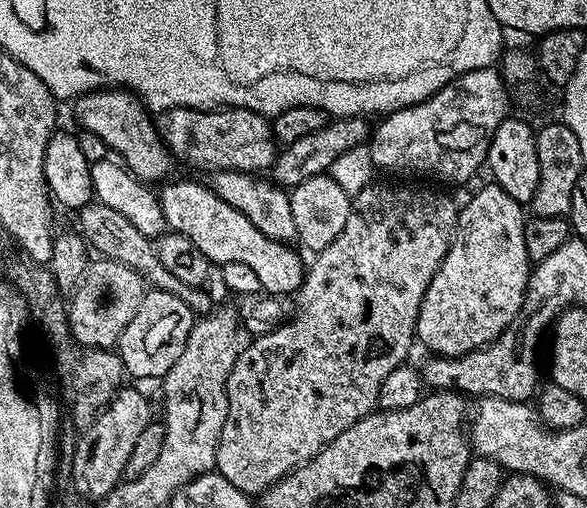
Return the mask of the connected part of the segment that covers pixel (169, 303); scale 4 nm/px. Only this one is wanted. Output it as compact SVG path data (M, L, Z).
M149 288L140 305L134 311L133 318L126 323L120 335L118 352L124 372L129 378L158 377L163 379L178 363L182 351L186 351L186 339L190 339L190 331L194 314L178 295L170 295L161 289Z

